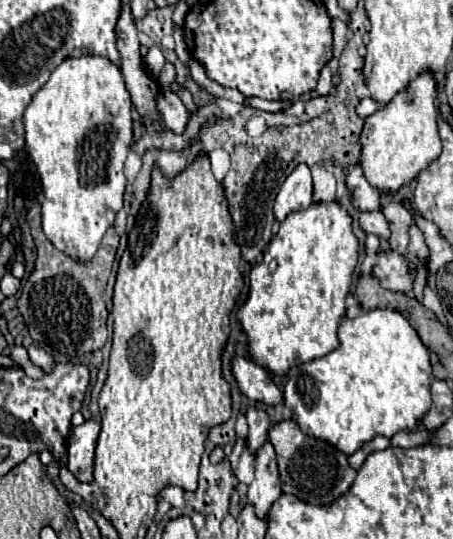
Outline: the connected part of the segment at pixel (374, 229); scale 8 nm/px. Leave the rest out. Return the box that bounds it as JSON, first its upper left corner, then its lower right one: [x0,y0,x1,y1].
[355,210,389,238]

